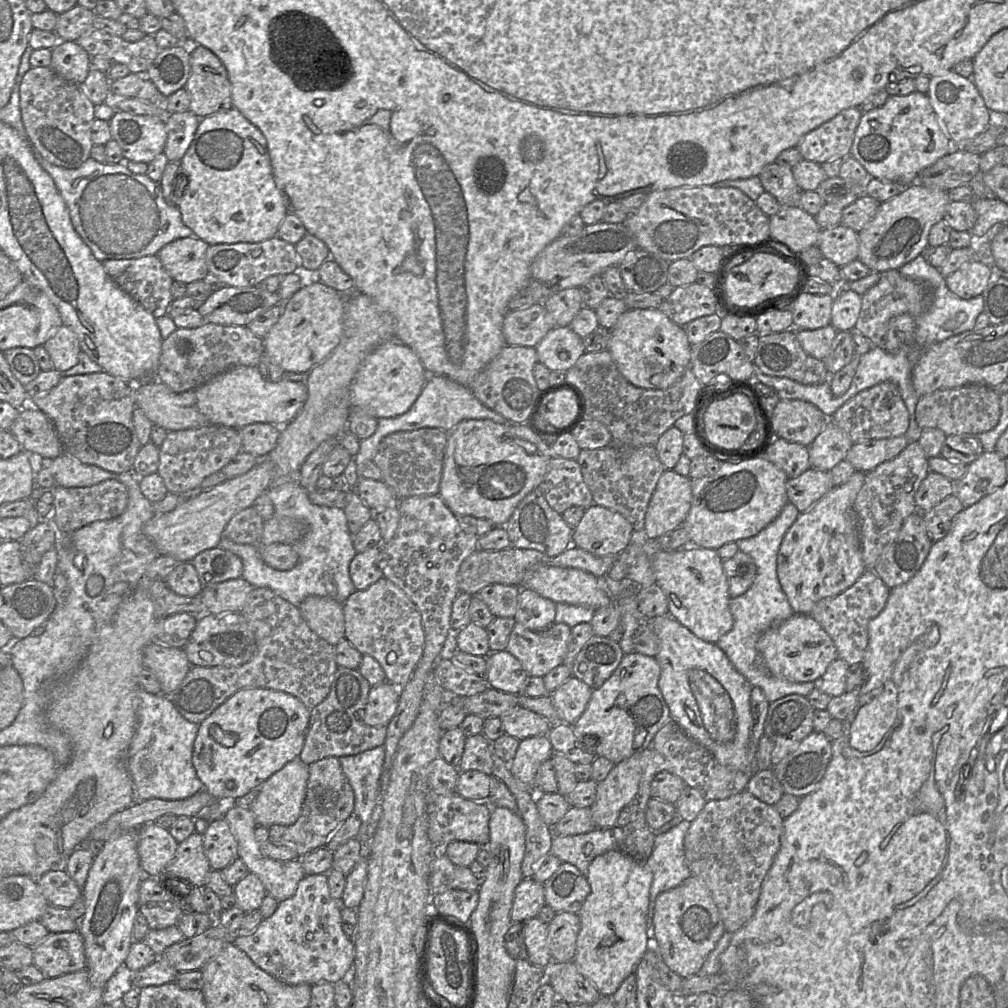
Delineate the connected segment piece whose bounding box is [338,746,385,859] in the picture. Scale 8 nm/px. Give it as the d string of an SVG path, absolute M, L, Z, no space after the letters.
M378 746L356 755L341 756L339 762L354 792L353 813L361 821L358 836L361 841L361 857L369 858L367 828L377 802L380 776L384 763L384 746Z

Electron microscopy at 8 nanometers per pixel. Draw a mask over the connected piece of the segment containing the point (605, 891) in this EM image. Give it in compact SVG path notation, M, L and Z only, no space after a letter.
M617 848L595 857L589 865L587 881L590 893L578 912L581 928L573 962L602 996L612 996L622 982L635 972L645 952L652 947L651 931L646 925L652 880L652 872L645 862L636 861Z

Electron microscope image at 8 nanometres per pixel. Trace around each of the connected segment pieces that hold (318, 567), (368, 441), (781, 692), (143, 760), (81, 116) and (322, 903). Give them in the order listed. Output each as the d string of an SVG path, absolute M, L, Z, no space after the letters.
M297 476L284 483L273 484L267 491L274 506L274 514L299 520L306 525L303 537L291 544L298 555L298 562L291 570L276 570L265 564L260 556L260 547L246 548L226 540L220 541L219 547L241 559L241 578L254 588L269 588L277 596L297 607L308 596L329 597L343 603L355 590L349 575L350 562L357 553L353 546L353 534L349 531L342 508L315 505L310 501L308 492L309 490L299 484Z
M427 375L426 383L419 396L405 413L395 417L377 419L375 432L370 437L360 440L359 450L354 456L358 480L362 477L365 464L373 460L379 443L388 434L420 428L439 428L449 433L459 422L468 419L490 419L499 424L511 423L499 413L482 404L468 387L443 375Z
M788 502L780 514L757 535L736 541L739 550L753 558L757 573L751 587L744 594L730 599L733 627L715 643L752 687L757 686L763 690L769 703L791 694L806 697L815 687L814 682L791 682L770 674L763 666L756 648L757 641L763 633L780 625L794 614L777 577L777 555L784 535L799 514L798 509Z
M140 689L137 726L126 756L126 764L134 787L134 802L151 798L182 800L203 790L192 763L194 741L199 725L187 721L163 694L155 695Z
M31 67L21 82L20 110L27 139L38 156L68 169L76 169L90 158L93 147L91 128L95 120L95 105L89 100L82 84L63 79L51 67Z
M327 874L305 875L298 883L295 893L279 902L272 916L263 919L254 932L238 934L234 944L259 968L287 984L335 984L343 979L354 962L354 944L342 929L341 908L340 902L330 895Z

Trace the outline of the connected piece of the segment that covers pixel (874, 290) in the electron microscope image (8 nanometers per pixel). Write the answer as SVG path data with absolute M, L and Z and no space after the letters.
M892 269L880 273L877 284L867 290L861 299L861 311L854 331L867 337L873 346L883 348L889 321L901 314L920 315L932 305L933 292L926 284L906 278L899 270Z

